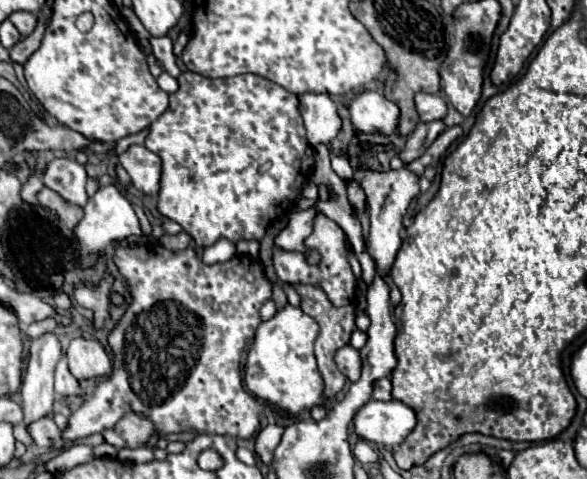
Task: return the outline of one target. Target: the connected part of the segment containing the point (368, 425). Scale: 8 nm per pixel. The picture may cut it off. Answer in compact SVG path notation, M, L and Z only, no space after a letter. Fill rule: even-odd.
M368 400L354 416L354 430L362 440L380 446L398 446L416 426L416 414L400 400Z

